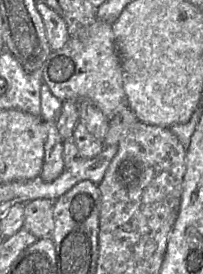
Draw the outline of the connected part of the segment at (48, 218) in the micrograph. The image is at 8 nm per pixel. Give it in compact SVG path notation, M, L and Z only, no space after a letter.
M36 199L25 203L24 227L37 240L50 237L54 229L53 206L55 200Z

